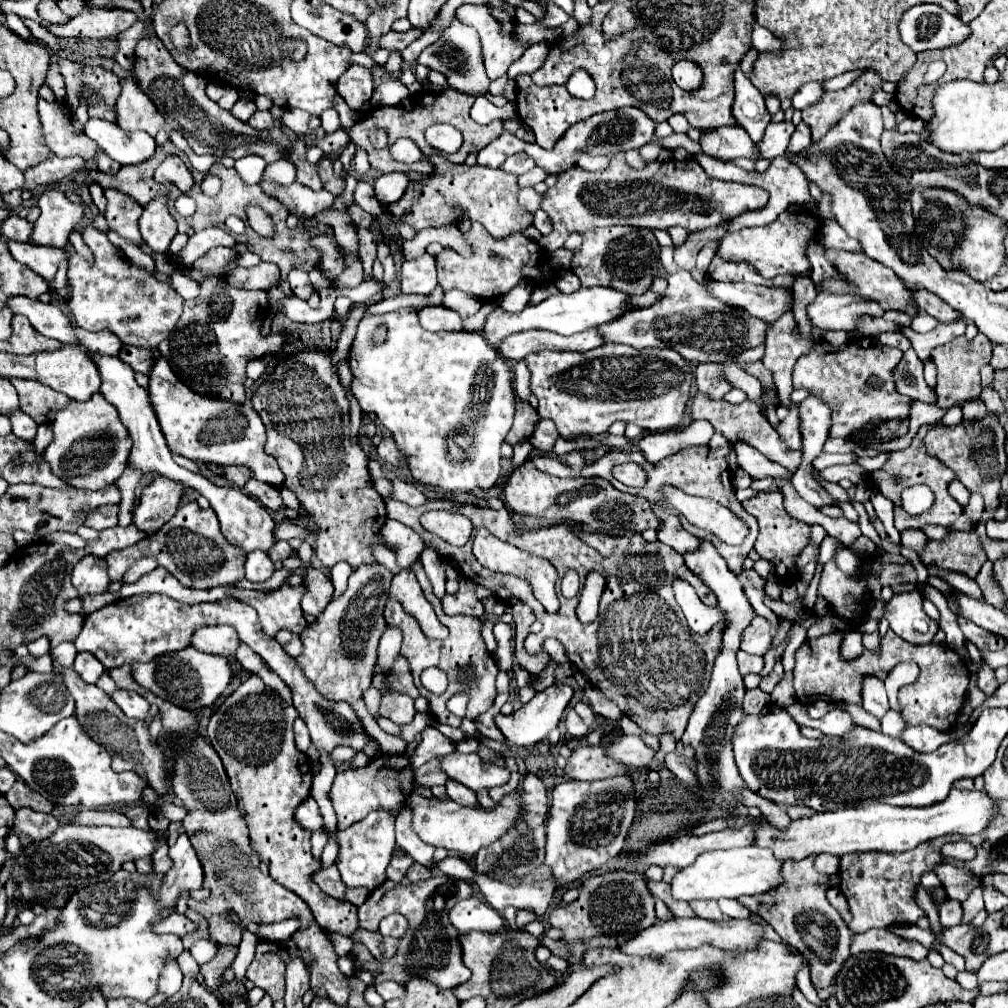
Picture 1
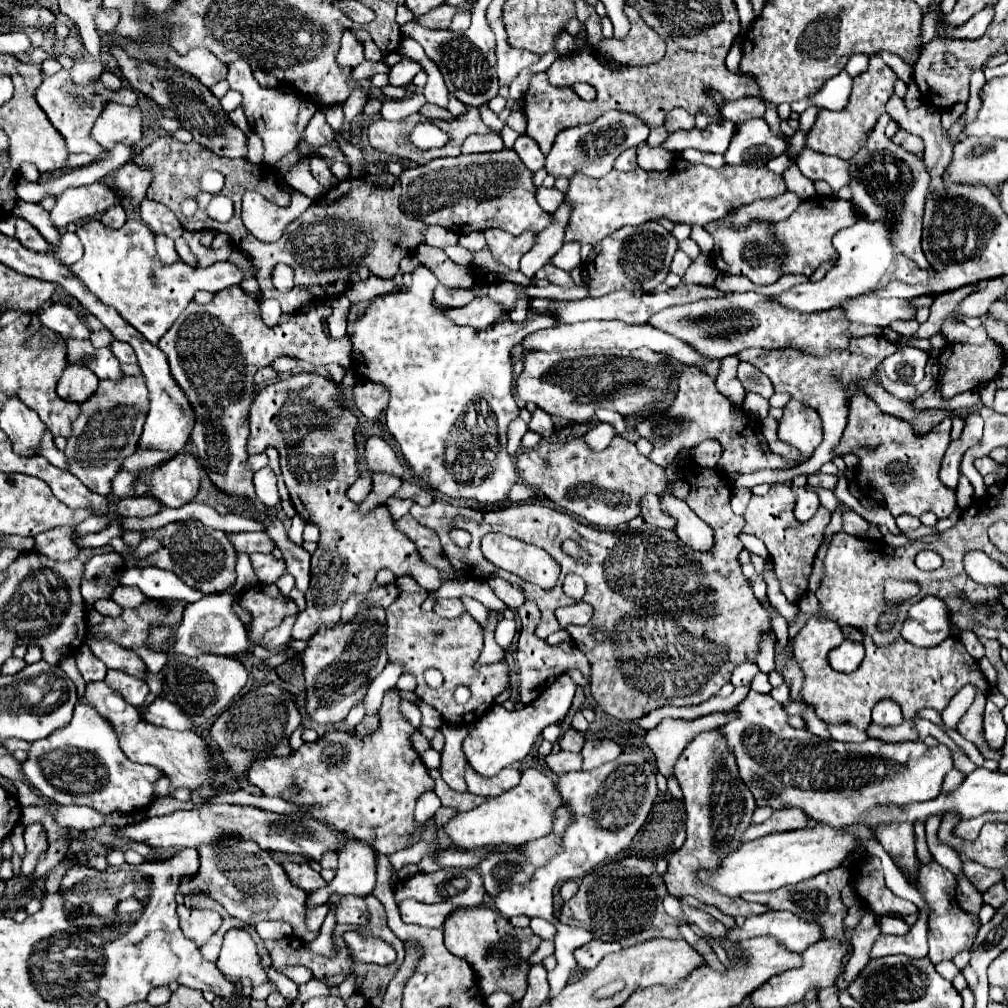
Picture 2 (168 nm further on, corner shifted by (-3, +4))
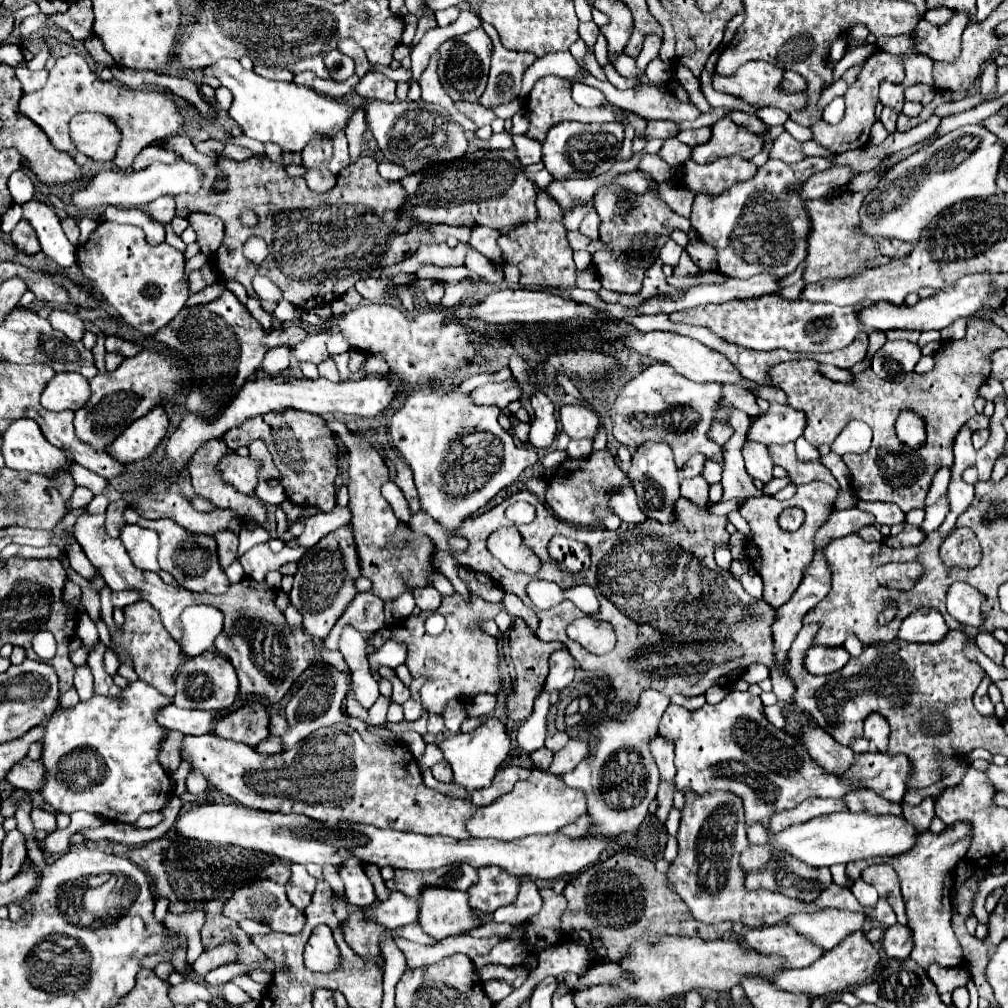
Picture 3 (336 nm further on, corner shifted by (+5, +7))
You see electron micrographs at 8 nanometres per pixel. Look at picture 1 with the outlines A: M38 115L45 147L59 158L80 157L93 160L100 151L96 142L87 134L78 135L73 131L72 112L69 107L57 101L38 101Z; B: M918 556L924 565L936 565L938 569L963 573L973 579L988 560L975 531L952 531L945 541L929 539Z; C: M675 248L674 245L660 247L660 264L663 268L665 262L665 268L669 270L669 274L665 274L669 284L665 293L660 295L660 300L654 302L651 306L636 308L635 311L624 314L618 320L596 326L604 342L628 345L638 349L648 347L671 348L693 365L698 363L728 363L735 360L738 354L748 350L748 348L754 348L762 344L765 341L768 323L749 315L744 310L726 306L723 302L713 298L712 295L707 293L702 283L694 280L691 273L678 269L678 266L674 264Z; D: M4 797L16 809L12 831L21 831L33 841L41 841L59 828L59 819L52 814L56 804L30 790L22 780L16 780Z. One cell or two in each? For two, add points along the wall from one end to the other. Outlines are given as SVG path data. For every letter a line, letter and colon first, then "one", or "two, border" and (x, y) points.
A: one
B: one
C: one
D: two, border (16, 809), (28, 806), (36, 811), (45, 811), (51, 814)

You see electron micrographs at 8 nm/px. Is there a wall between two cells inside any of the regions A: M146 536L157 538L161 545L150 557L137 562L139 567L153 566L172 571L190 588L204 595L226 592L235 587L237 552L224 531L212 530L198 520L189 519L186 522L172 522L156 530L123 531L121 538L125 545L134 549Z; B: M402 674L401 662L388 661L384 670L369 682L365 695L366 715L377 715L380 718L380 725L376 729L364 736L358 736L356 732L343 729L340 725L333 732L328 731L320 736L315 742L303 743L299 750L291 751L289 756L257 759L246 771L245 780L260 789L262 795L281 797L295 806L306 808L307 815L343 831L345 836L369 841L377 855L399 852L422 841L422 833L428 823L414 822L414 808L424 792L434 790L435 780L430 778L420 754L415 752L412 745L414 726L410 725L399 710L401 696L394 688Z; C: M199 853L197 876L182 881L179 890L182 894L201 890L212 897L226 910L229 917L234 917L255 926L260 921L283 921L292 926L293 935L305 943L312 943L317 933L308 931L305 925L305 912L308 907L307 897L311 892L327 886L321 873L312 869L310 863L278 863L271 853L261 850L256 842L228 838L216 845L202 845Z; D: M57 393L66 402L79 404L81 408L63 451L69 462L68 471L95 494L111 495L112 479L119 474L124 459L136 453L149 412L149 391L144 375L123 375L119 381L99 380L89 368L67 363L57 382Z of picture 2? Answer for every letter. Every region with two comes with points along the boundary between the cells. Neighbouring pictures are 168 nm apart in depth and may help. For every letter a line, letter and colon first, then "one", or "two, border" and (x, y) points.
A: one
B: two, border (393, 690), (390, 689), (382, 697), (376, 714)
C: two, border (280, 863), (279, 865), (285, 875), (307, 894)
D: two, border (99, 380), (96, 389), (79, 405)

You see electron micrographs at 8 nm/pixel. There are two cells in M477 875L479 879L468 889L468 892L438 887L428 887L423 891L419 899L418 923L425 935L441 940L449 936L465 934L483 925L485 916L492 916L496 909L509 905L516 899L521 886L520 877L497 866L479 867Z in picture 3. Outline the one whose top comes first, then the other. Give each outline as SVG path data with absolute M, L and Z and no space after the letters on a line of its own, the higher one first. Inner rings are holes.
M497 866L479 867L477 875L479 879L467 892L475 911L492 916L496 909L516 899L521 886L520 877Z
M428 887L419 903L420 928L436 940L465 934L485 923L485 916L472 909L467 892Z

